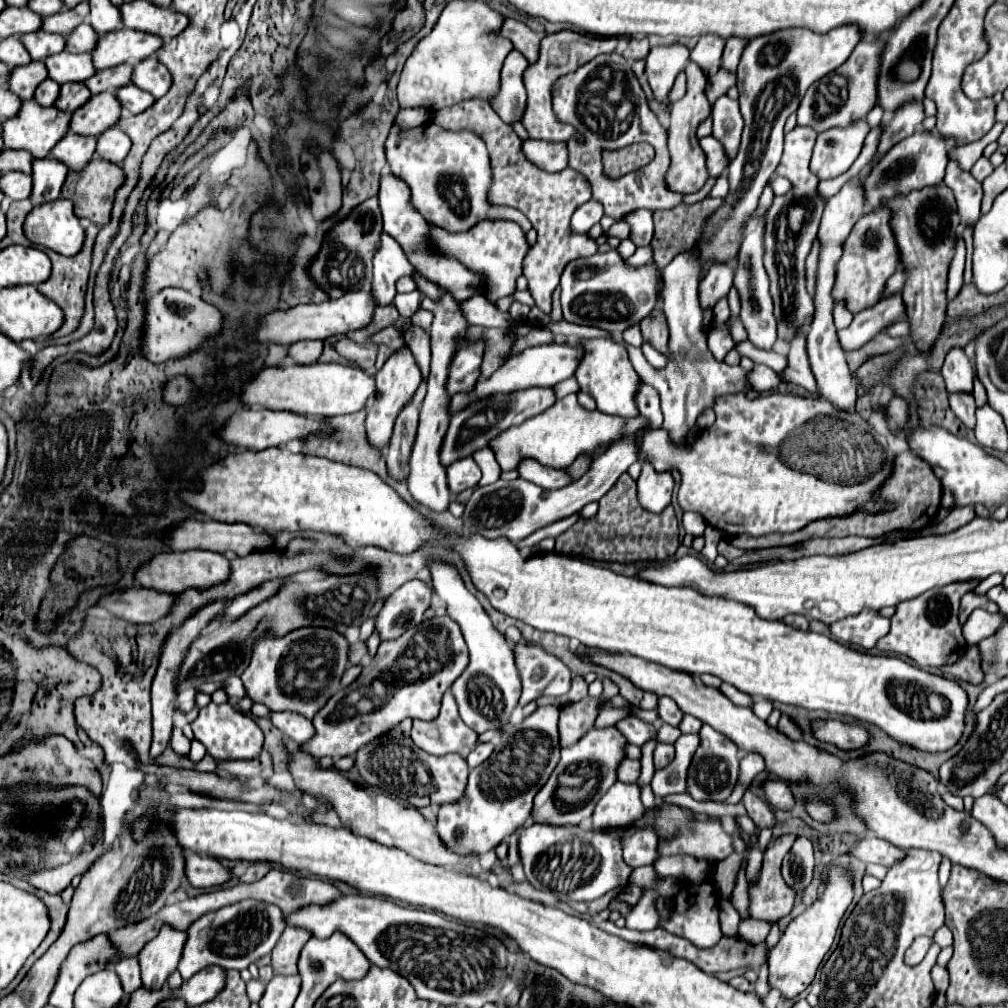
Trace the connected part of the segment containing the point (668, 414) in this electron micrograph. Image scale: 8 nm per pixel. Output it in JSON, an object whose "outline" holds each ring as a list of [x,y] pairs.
{"outline":[[[692,245],[690,249],[678,253],[668,267],[664,267],[664,291],[662,291],[662,309],[668,317],[670,327],[670,345],[676,353],[676,365],[666,365],[664,369],[654,369],[648,365],[648,361],[642,357],[641,348],[630,347],[622,336],[622,333],[610,333],[613,341],[628,347],[630,361],[636,369],[636,373],[642,377],[642,381],[654,389],[660,391],[662,399],[662,413],[664,413],[664,425],[674,441],[682,441],[688,431],[696,425],[696,417],[714,405],[716,397],[744,391],[748,393],[746,373],[742,367],[730,367],[726,363],[718,363],[712,353],[706,347],[704,337],[700,337],[700,301],[698,301],[698,283],[700,283],[700,249]]]}

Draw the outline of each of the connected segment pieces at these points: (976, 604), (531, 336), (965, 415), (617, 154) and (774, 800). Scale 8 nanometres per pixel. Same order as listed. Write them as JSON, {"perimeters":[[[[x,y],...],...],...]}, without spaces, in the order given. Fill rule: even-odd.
{"perimeters":[[[[966,593],[960,601],[960,613],[958,613],[958,619],[960,619],[960,625],[966,623],[966,619],[970,617],[970,613],[974,609],[984,609],[988,613],[998,613],[998,605],[994,601],[990,601],[986,595],[976,595],[976,593]]],[[[530,329],[530,333],[522,339],[516,339],[514,343],[514,353],[520,353],[520,349],[526,349],[526,347],[534,347],[534,345],[542,345],[542,343],[548,343],[548,341],[554,341],[554,335],[548,331],[548,329]]],[[[956,393],[950,397],[950,407],[956,413],[956,417],[968,427],[974,429],[976,425],[976,405],[974,405],[974,397],[968,393]]],[[[634,143],[624,149],[604,151],[604,171],[610,177],[620,177],[632,169],[640,169],[652,161],[654,153],[650,145]]],[[[776,777],[768,779],[764,785],[764,797],[772,807],[780,807],[780,809],[790,809],[794,805],[794,797],[790,793],[790,789],[786,787],[784,781],[778,781]]]]}

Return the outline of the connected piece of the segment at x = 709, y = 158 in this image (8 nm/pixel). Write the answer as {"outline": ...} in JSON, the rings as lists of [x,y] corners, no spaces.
{"outline":[[[704,137],[700,139],[700,145],[706,153],[706,171],[708,171],[708,177],[722,177],[730,165],[730,159],[726,155],[726,149],[724,145],[716,139],[716,137]]]}

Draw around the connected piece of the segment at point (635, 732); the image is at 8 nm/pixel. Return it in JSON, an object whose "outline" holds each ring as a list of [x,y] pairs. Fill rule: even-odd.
{"outline":[[[626,717],[626,719],[618,721],[616,725],[628,737],[628,741],[632,745],[642,747],[650,739],[656,739],[656,727],[652,723],[646,723],[642,719],[638,719],[638,717]]]}

